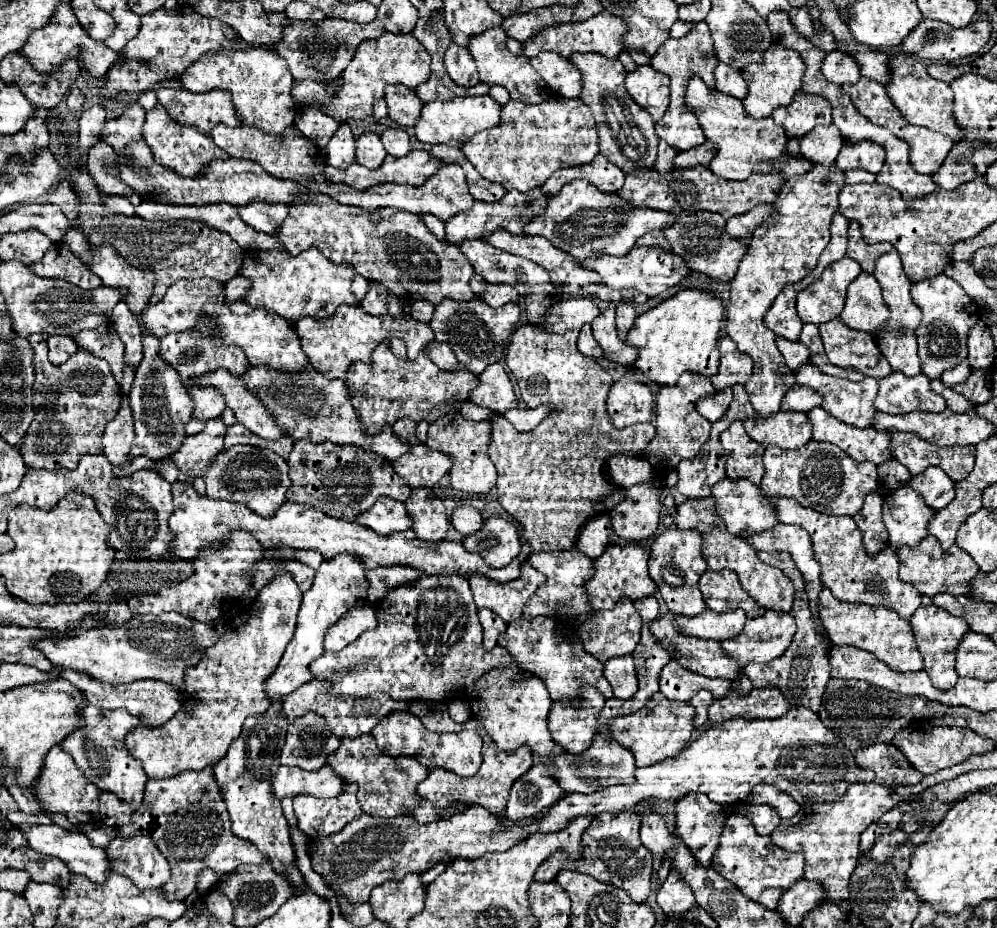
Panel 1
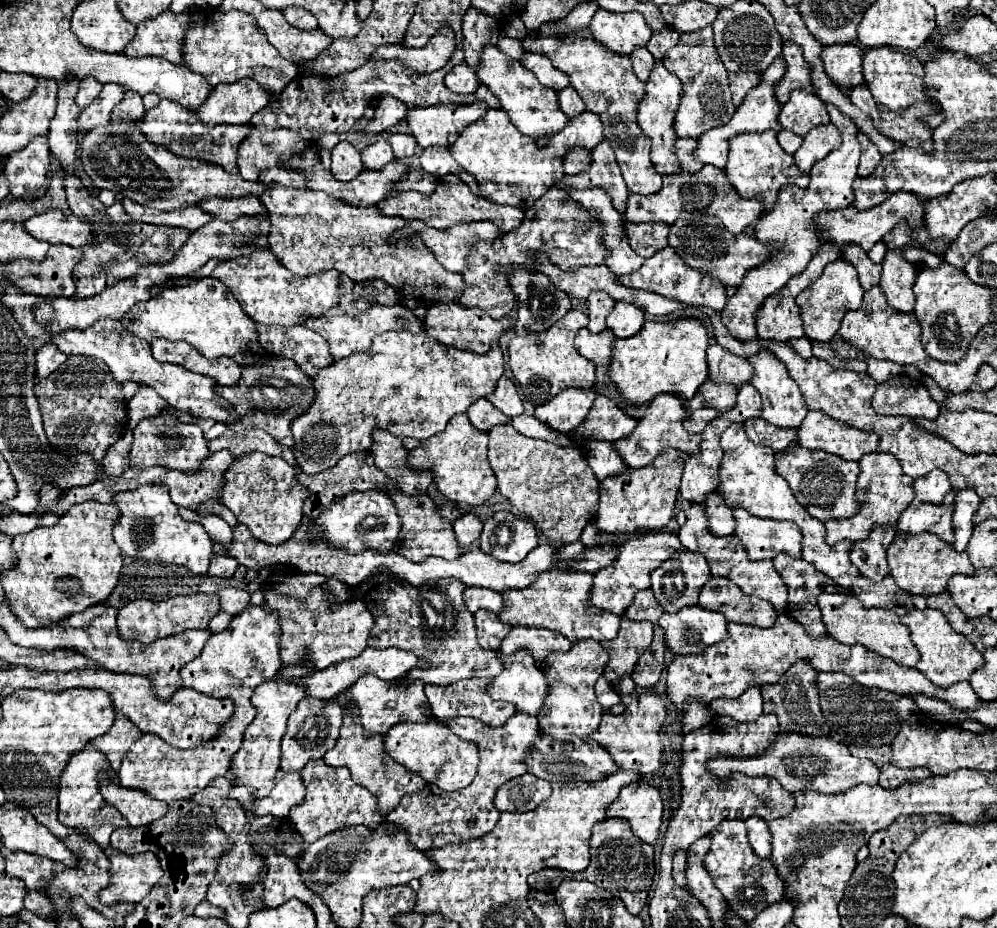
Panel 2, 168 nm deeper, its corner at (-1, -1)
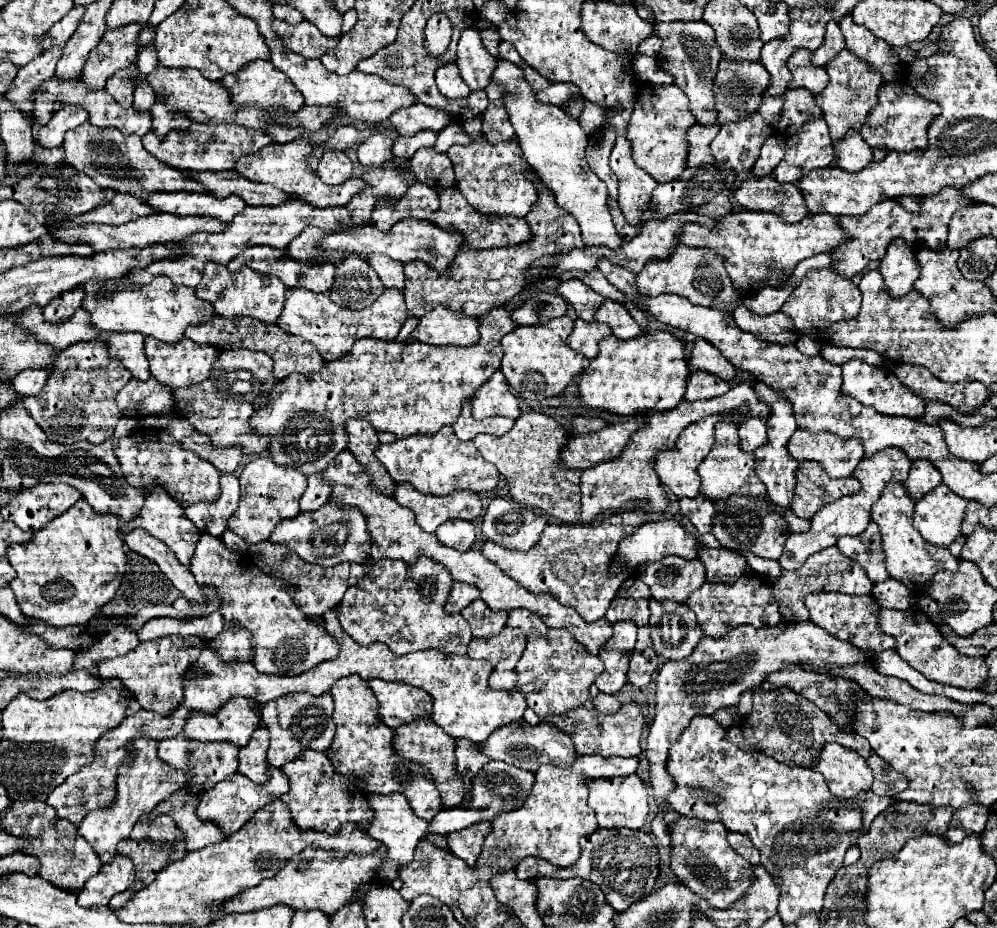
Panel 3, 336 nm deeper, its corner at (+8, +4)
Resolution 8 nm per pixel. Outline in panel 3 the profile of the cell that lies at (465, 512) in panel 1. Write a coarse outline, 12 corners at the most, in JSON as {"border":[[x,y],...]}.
{"border":[[468,520],[444,522],[436,530],[442,546],[472,548],[476,534]]}

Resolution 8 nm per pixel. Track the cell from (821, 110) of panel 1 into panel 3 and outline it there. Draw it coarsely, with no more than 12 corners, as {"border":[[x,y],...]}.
{"border":[[784,92],[778,132],[788,138],[812,118],[822,118],[814,96]]}

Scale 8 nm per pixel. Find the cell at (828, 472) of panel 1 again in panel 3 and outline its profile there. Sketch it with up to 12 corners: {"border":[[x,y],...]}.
{"border":[[802,462],[792,512],[804,520],[824,504],[860,492],[854,476],[832,480]]}

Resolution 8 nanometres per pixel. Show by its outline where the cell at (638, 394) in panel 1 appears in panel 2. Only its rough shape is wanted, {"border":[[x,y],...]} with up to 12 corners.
{"border":[[597,395],[575,439],[619,441],[637,427],[613,399]]}

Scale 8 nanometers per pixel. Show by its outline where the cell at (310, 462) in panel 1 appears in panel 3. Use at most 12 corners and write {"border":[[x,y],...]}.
{"border":[[322,474],[308,476],[300,498],[302,512],[318,510],[330,496]]}

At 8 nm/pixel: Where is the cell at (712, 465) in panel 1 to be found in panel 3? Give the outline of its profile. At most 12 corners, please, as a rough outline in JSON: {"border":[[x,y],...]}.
{"border":[[708,416],[688,428],[672,450],[656,454],[656,474],[678,498],[700,494],[698,464],[714,444]]}

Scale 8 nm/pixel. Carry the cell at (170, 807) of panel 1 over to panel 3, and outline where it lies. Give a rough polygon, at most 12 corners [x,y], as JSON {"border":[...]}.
{"border":[[120,842],[116,854],[134,864],[128,888],[138,892],[166,866],[164,850],[152,842]]}

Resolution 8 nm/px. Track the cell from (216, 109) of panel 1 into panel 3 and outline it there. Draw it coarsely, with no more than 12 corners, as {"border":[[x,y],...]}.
{"border":[[268,60],[250,62],[224,86],[236,106],[296,112],[304,96]]}

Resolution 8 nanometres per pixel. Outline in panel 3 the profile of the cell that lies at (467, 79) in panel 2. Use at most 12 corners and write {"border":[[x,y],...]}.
{"border":[[456,64],[436,70],[436,84],[446,98],[466,98],[470,88]]}

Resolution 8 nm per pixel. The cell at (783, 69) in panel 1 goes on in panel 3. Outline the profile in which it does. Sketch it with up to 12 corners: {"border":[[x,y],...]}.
{"border":[[798,48],[788,68],[790,88],[818,94],[828,84],[826,68],[812,64],[812,52]]}

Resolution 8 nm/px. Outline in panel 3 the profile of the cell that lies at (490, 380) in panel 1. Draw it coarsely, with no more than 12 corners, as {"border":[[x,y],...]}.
{"border":[[500,370],[474,394],[472,416],[520,416]]}

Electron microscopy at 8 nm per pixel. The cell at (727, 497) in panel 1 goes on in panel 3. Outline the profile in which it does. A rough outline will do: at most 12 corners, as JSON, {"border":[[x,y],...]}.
{"border":[[704,494],[680,498],[686,516],[700,534],[712,532],[714,504]]}

